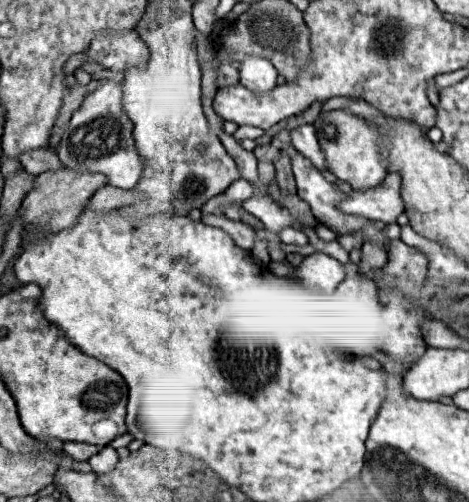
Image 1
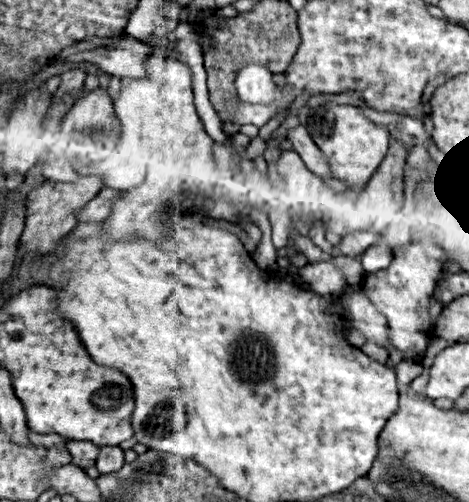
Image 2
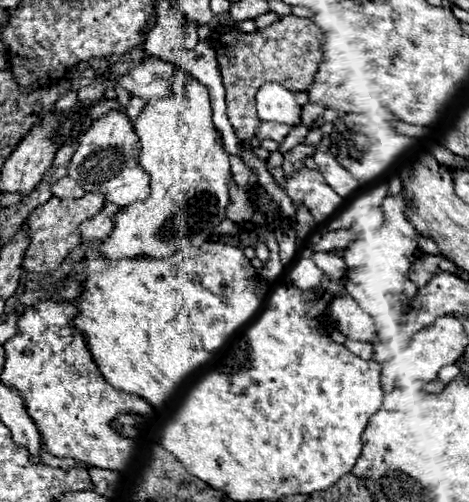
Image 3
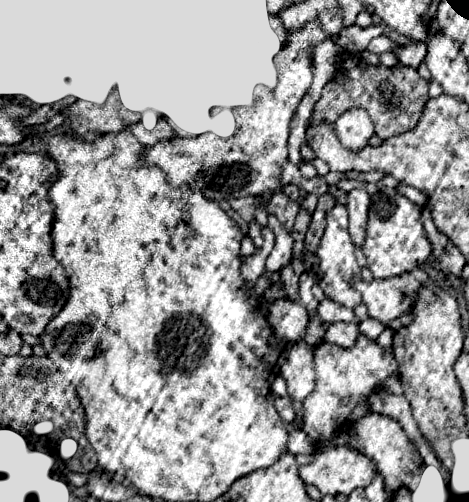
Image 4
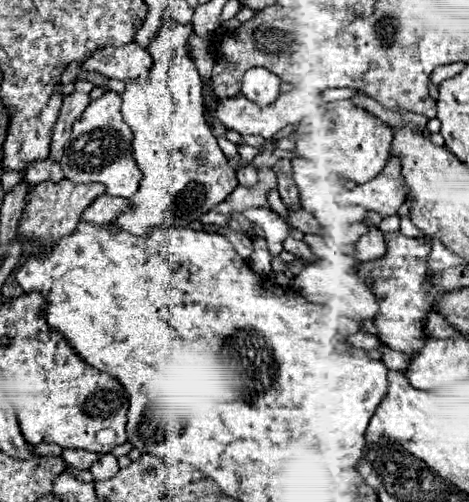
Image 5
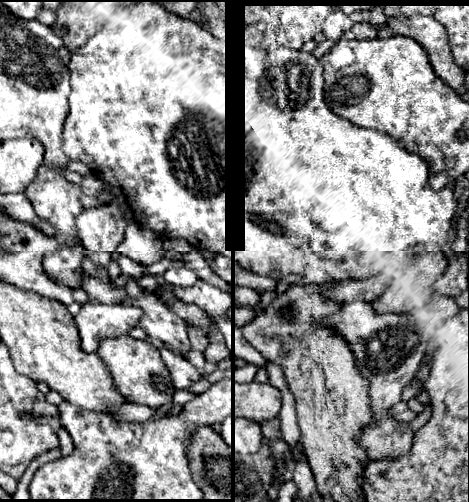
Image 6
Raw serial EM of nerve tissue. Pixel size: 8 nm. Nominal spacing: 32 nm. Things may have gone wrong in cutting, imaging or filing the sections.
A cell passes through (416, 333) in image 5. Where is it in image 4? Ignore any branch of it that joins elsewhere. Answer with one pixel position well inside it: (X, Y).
(345, 379)

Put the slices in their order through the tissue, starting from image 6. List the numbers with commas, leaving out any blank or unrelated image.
6, 1, 5, 4, 2, 3

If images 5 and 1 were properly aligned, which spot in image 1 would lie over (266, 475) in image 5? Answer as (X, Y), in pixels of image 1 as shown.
(265, 467)

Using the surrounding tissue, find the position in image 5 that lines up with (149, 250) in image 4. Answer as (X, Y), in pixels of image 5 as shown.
(166, 308)

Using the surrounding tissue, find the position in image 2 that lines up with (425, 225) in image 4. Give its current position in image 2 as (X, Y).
(367, 117)

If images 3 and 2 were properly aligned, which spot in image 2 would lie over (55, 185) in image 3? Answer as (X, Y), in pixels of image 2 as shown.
(49, 169)

